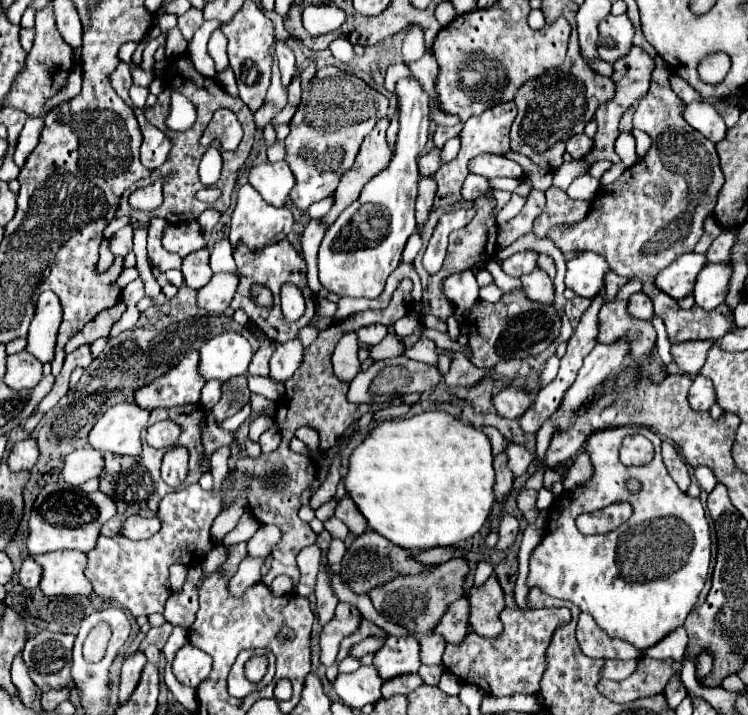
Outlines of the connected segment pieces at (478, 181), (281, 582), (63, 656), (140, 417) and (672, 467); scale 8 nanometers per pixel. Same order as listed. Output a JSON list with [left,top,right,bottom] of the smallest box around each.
[[462,175,492,201],[270,575,292,595],[24,631,74,689],[88,403,150,455],[662,443,690,493]]

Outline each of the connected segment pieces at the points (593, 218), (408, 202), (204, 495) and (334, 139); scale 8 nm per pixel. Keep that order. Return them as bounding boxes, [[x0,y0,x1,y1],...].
[[548,57,732,345],[318,77,430,299],[86,473,232,617],[284,67,388,209]]

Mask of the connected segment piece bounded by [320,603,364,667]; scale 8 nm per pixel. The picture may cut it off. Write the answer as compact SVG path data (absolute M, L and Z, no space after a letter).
M340 603L340 607L336 607L336 615L324 625L324 631L320 635L320 661L326 667L330 667L336 661L340 641L350 637L360 627L362 619L362 613L350 603Z

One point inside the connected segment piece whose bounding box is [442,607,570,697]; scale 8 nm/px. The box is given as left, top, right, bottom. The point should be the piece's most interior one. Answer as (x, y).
(515, 663)

